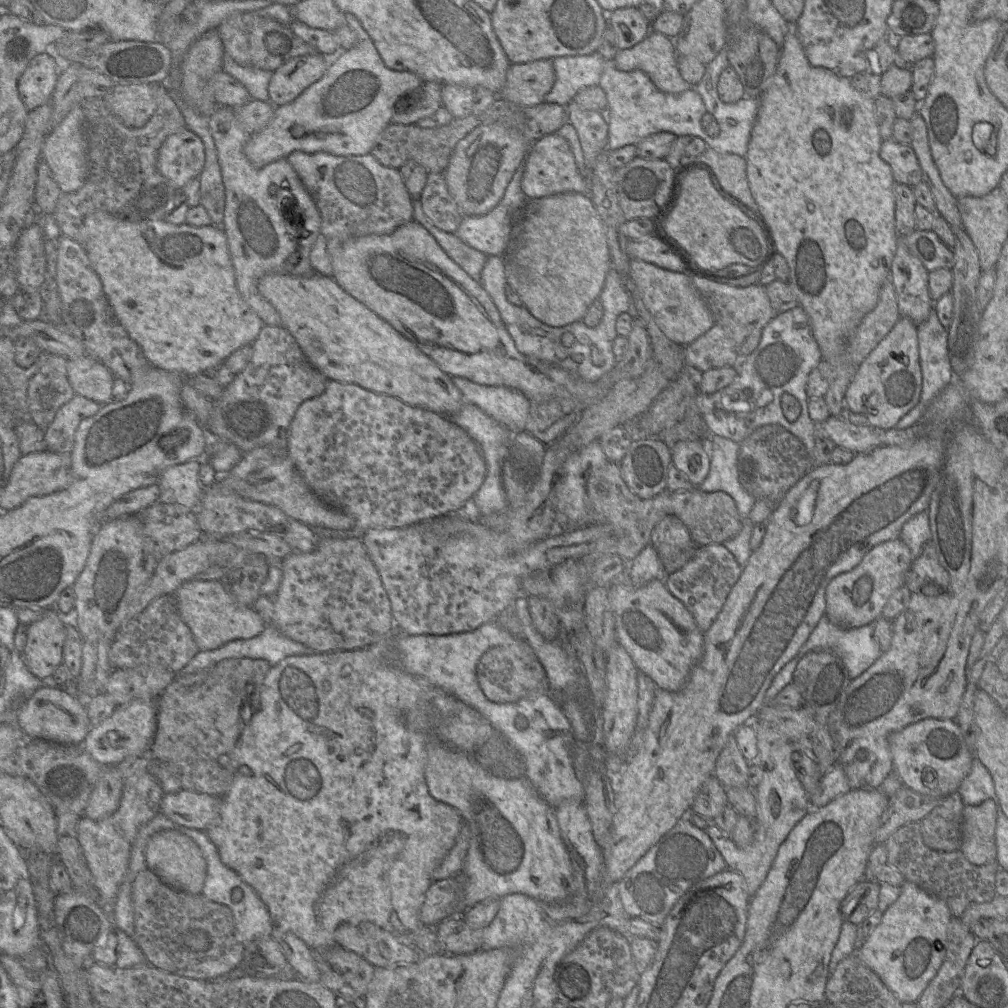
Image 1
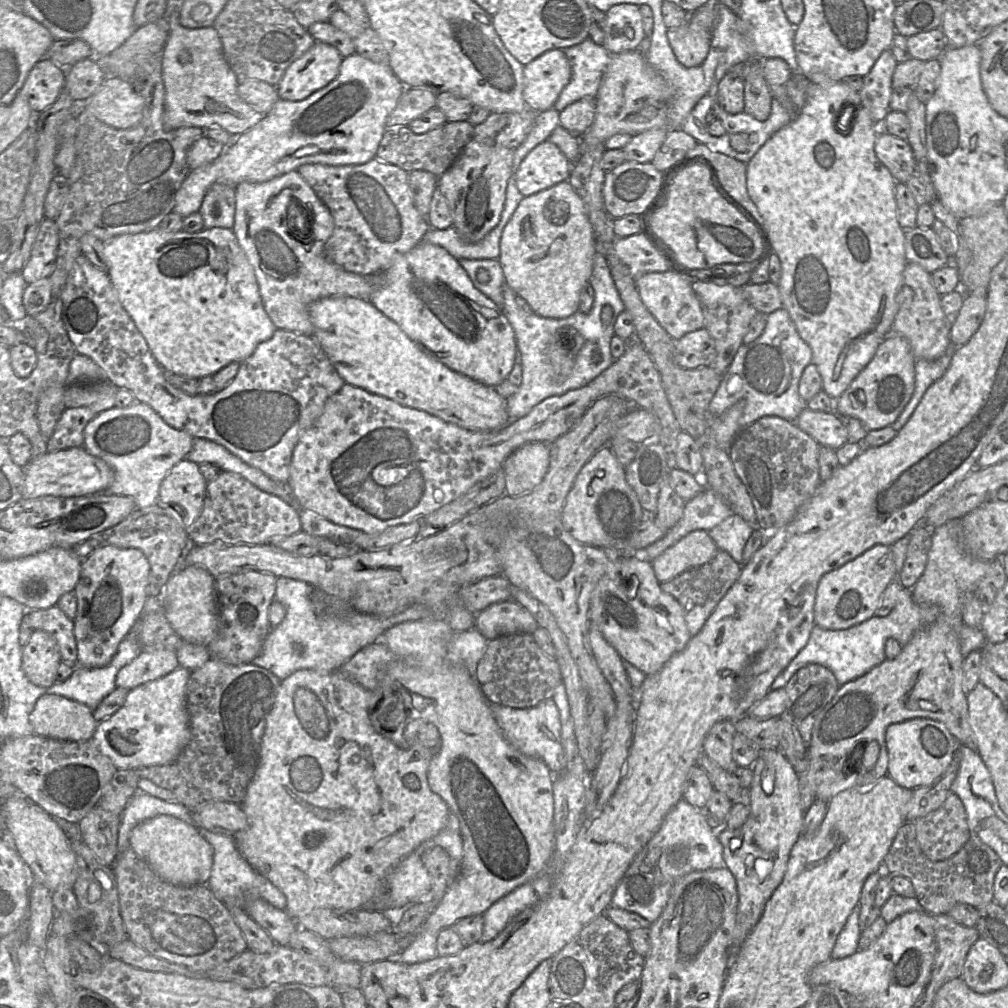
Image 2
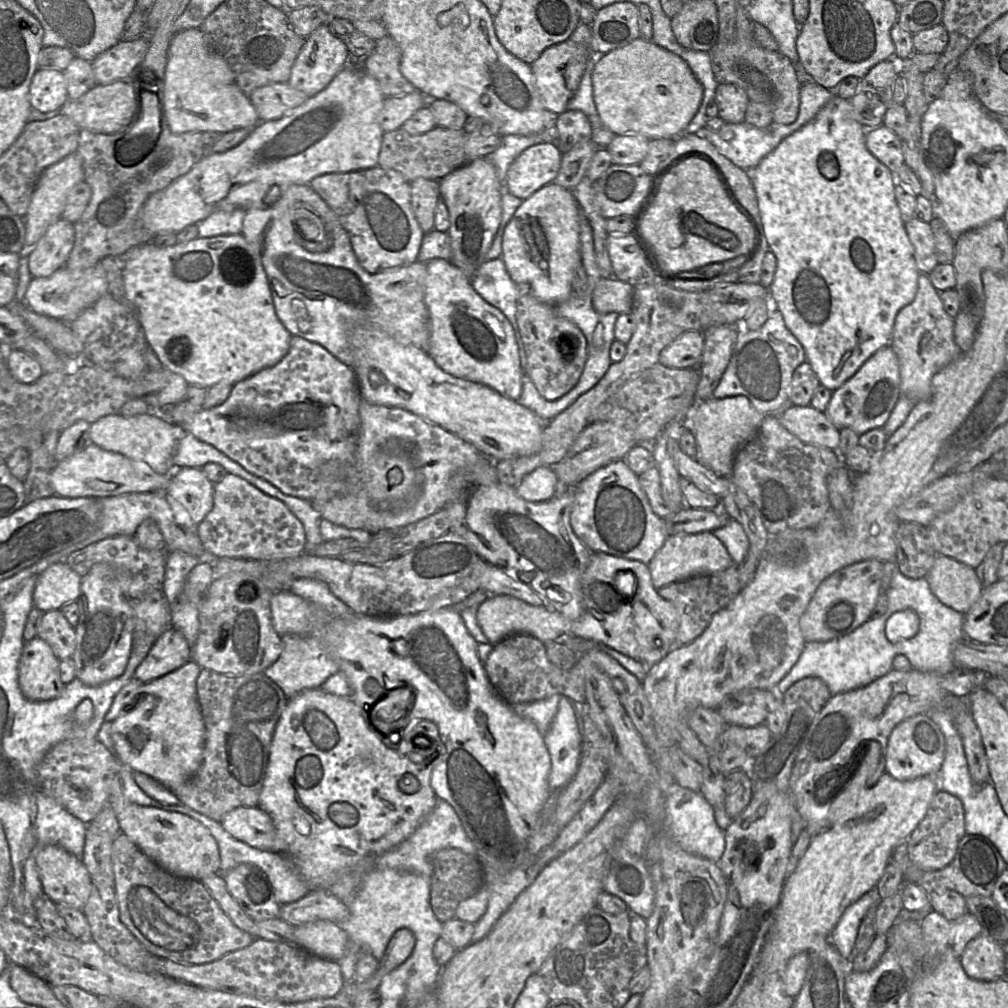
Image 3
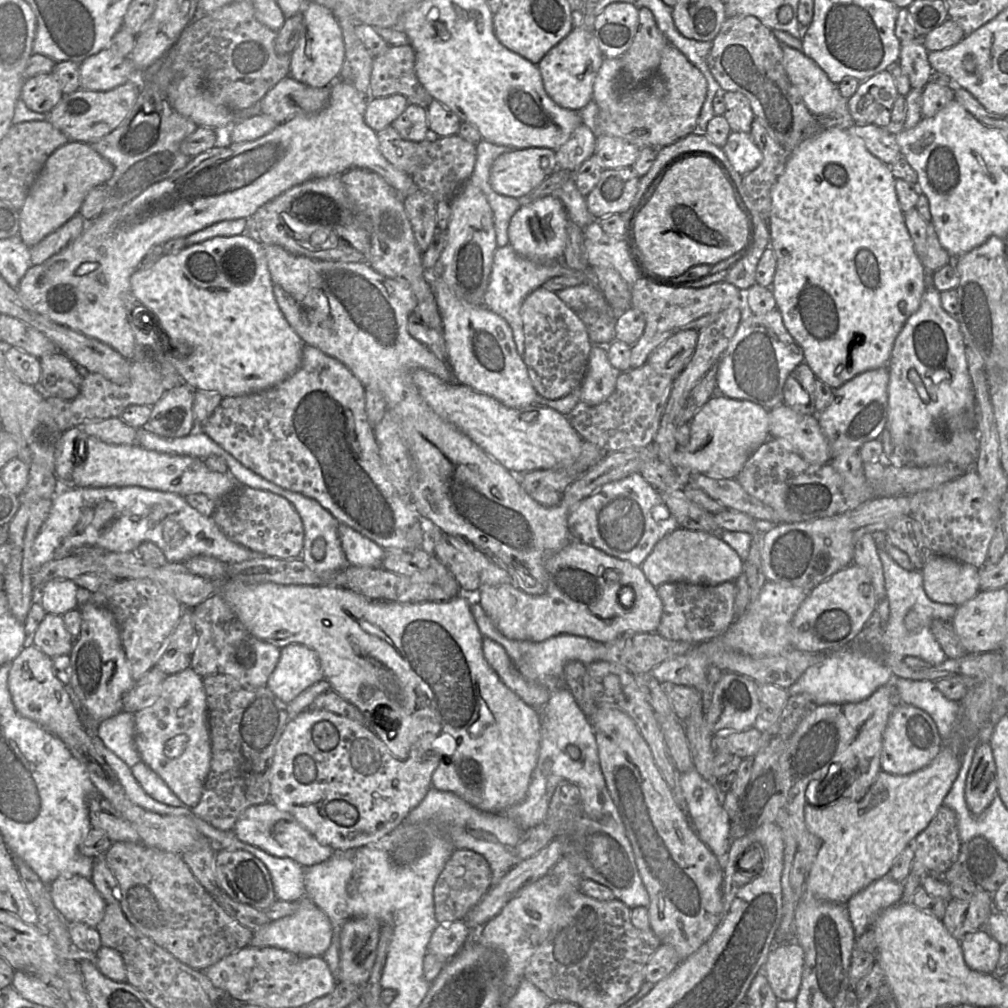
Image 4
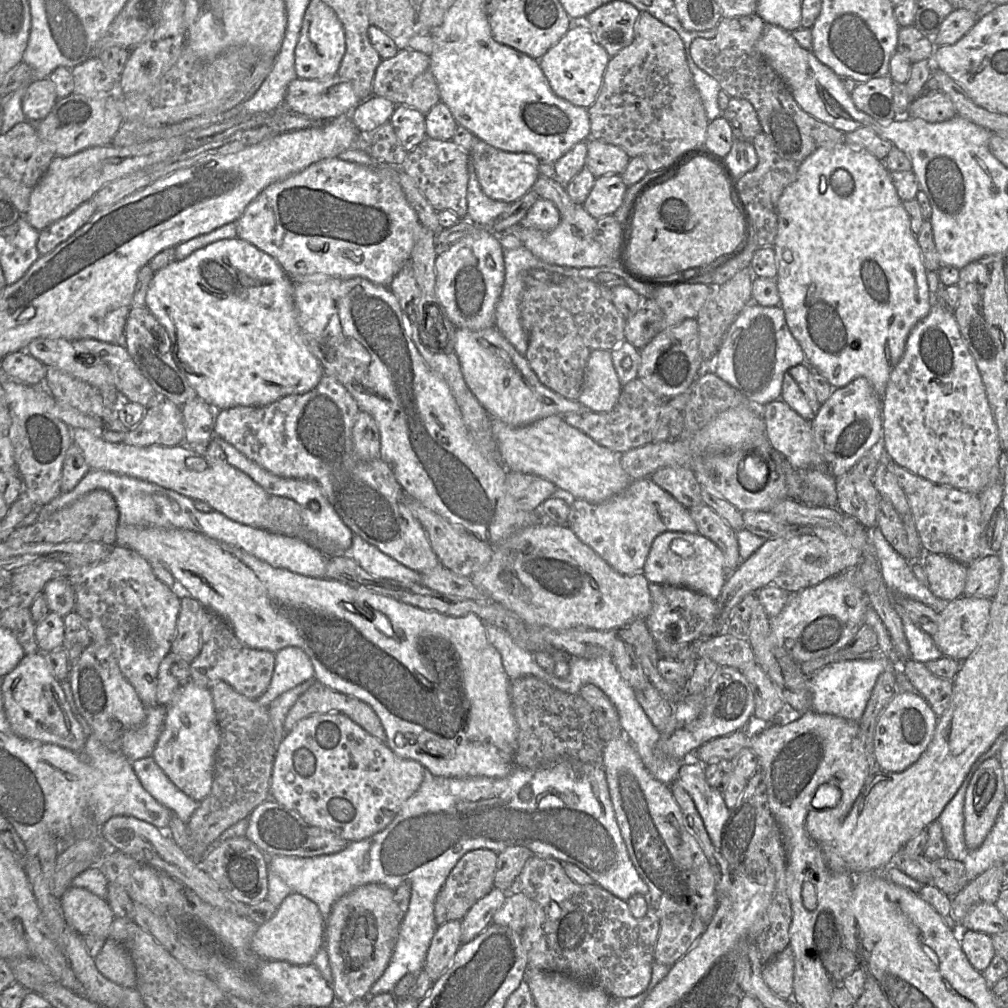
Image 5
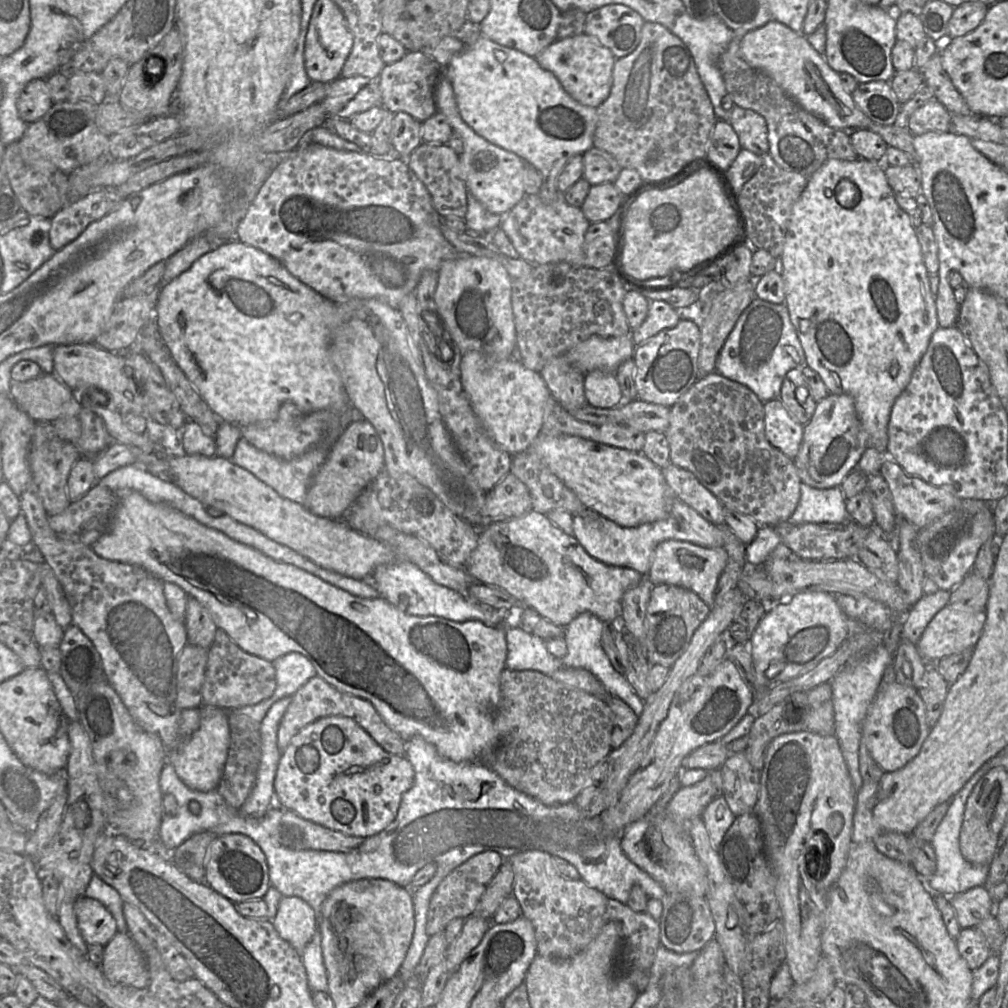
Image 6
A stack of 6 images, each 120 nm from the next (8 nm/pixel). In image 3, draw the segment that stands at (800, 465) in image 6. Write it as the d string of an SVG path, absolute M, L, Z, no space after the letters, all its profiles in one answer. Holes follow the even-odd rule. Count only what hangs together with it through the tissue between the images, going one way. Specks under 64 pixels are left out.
M887 345L871 356L841 387L832 392L824 413L838 428L849 428L858 435L883 428L901 397L901 377L898 357Z

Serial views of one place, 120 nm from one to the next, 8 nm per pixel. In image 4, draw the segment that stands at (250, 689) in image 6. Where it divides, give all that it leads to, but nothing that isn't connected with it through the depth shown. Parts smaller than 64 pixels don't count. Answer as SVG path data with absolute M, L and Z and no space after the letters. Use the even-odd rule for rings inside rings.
M214 593L192 610L195 645L191 668L202 678L225 674L247 688L266 686L275 669L280 649L254 637L239 621L219 593Z

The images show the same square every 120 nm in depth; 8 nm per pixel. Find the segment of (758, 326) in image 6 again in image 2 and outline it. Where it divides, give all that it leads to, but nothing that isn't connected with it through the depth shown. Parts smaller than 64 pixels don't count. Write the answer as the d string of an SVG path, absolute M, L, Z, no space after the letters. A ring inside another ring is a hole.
M781 308L768 314L763 333L755 341L749 344L743 343L738 349L733 361L722 377L720 386L709 403L708 415L710 418L720 416L740 400L745 400L743 414L739 419L741 429L749 427L764 416L778 416L794 422L807 407L807 402L799 395L798 386L805 367L811 363L812 350L798 334L788 311Z

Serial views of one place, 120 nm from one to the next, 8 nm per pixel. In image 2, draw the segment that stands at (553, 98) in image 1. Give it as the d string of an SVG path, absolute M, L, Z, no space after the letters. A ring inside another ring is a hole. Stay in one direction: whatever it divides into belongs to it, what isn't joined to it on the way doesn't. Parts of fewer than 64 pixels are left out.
M589 37L577 45L561 50L570 62L571 78L553 105L553 109L558 112L584 97L595 98L611 55Z

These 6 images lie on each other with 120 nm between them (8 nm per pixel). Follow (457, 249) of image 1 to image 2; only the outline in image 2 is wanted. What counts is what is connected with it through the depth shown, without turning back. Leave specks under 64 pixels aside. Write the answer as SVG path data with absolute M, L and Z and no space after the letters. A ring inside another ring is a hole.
M459 259L474 286L492 300L501 310L503 287L506 284L498 259Z

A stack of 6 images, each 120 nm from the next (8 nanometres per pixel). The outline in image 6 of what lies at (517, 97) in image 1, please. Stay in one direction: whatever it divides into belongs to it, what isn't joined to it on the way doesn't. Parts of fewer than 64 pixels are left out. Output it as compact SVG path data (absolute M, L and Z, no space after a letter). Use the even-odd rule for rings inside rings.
M586 33L556 39L535 58L540 67L553 73L564 90L580 104L597 108L609 96L616 58L607 47Z

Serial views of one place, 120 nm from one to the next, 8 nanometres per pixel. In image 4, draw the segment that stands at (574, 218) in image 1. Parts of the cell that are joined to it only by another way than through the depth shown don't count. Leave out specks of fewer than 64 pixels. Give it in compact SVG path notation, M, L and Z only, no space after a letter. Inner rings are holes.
M550 194L532 202L522 203L509 223L509 244L522 257L537 261L562 260L566 244L567 220L564 205L555 195Z

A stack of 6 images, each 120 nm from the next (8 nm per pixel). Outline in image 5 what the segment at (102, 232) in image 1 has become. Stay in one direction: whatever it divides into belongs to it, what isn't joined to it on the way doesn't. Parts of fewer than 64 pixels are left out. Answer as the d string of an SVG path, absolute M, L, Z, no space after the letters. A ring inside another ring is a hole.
M235 237L213 242L194 251L185 259L174 260L155 272L146 294L145 306L166 330L170 338L173 359L197 393L197 397L210 405L216 413L236 406L267 406L285 396L307 393L320 382L324 370L319 360L309 351L304 340L297 321L293 289L293 280L273 257L249 242Z

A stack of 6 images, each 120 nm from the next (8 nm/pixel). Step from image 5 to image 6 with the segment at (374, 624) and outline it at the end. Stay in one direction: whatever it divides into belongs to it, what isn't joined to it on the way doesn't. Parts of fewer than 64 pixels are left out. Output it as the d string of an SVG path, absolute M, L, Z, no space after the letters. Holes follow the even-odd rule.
M136 491L119 492L118 498L119 498L118 507L116 509L116 512L115 512L114 518L112 520L109 531L107 533L105 533L102 537L100 537L91 546L93 551L99 557L107 559L107 560L111 560L111 561L116 561L116 562L121 562L121 563L126 563L126 564L131 564L131 565L141 567L141 568L145 569L146 571L148 571L149 573L151 573L152 575L158 577L162 582L171 582L171 583L178 585L180 588L182 588L185 591L185 593L188 595L188 597L192 597L192 598L198 600L208 610L213 621L216 624L216 626L218 628L223 629L228 634L228 636L242 650L244 650L245 652L247 652L249 654L258 656L258 657L265 659L267 661L270 661L274 664L275 660L277 660L278 658L280 658L281 656L283 656L285 654L288 654L290 652L301 653L303 656L308 658L310 660L310 662L313 664L313 666L316 670L317 676L324 679L327 683L329 683L331 686L336 688L338 691L340 691L342 693L346 693L346 694L351 694L351 695L354 695L354 696L368 700L374 706L374 708L376 709L378 714L382 717L384 722L388 725L388 727L390 729L392 729L394 732L396 732L403 739L403 741L407 742L415 736L421 736L427 742L434 744L437 748L438 753L442 757L444 757L448 760L451 760L453 762L456 762L456 763L465 762L465 761L479 761L481 763L487 764L488 760L490 760L491 755L495 751L496 744L497 744L497 732L496 732L496 729L495 729L495 718L496 718L497 713L498 713L499 702L500 702L500 676L501 676L502 671L505 669L505 660L506 660L506 656L507 656L507 642L506 642L506 633L505 633L504 628L502 628L501 626L489 627L489 626L486 626L484 623L482 623L481 621L478 621L478 620L467 620L467 621L463 621L463 622L457 622L457 621L449 620L449 619L438 617L438 616L412 616L412 615L405 614L403 611L399 610L398 608L396 608L395 606L393 606L392 604L390 604L389 602L387 602L386 600L381 598L380 596L373 598L373 599L366 599L366 598L354 596L354 595L342 590L342 589L340 589L340 588L338 588L334 585L331 585L330 583L327 583L327 582L321 580L320 578L318 578L318 577L316 577L316 576L314 576L314 575L312 575L312 574L310 574L310 573L308 573L308 572L306 572L306 571L304 571L300 568L297 568L296 566L275 561L275 560L271 559L270 557L268 557L268 556L262 554L261 552L257 551L254 548L251 548L251 547L246 546L242 543L236 542L236 541L232 540L231 538L229 538L228 536L226 536L225 534L223 534L222 532L217 531L217 530L212 529L212 528L209 528L209 527L199 523L195 519L184 515L183 513L181 513L180 511L178 511L174 508L171 508L171 507L168 507L168 506L165 506L165 505L151 503L147 499L145 499L140 493L138 493Z

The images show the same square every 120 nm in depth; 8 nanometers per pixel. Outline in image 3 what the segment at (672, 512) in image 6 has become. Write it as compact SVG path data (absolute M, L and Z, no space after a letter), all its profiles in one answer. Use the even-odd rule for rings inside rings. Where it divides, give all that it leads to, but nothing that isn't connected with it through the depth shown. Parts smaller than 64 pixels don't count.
M624 460L599 468L574 488L570 525L591 551L648 564L668 538L664 518L652 510L646 493Z

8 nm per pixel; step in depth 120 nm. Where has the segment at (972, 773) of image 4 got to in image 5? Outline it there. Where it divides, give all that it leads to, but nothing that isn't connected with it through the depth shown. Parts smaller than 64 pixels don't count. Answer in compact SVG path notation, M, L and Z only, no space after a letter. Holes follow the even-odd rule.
M990 757L974 772L964 798L964 842L968 849L974 850L984 842L1004 800L1006 793L1001 765L997 757Z

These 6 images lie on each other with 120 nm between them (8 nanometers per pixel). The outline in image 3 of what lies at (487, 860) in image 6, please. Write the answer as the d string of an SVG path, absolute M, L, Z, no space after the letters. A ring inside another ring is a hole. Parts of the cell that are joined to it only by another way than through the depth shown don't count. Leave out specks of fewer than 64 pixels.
M444 848L431 854L432 874L430 882L430 905L437 919L444 923L455 918L458 904L476 894L485 883L483 867L476 855L458 849Z

